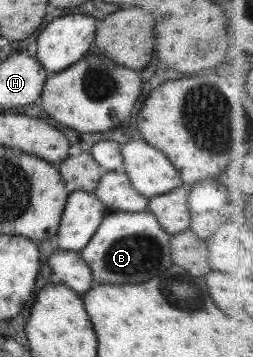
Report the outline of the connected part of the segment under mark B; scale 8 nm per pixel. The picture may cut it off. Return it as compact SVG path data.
M117 211L105 214L87 241L87 245L78 252L91 270L93 279L111 285L125 283L143 283L163 269L171 267L170 234L163 231L159 222L148 212L128 213Z

